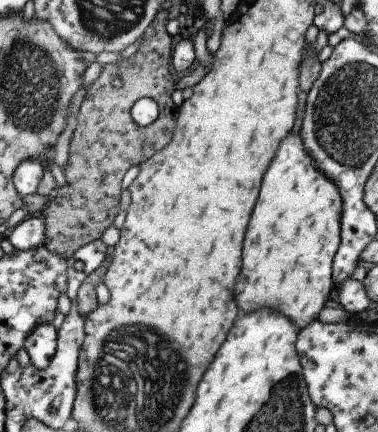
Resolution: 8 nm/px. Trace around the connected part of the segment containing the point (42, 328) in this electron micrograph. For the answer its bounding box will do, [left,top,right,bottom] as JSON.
[24,325,58,370]

